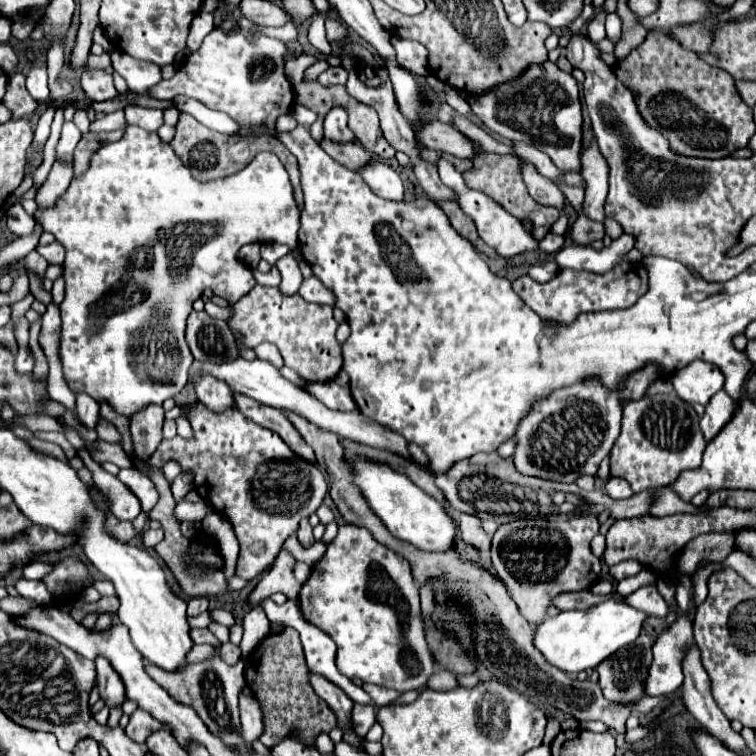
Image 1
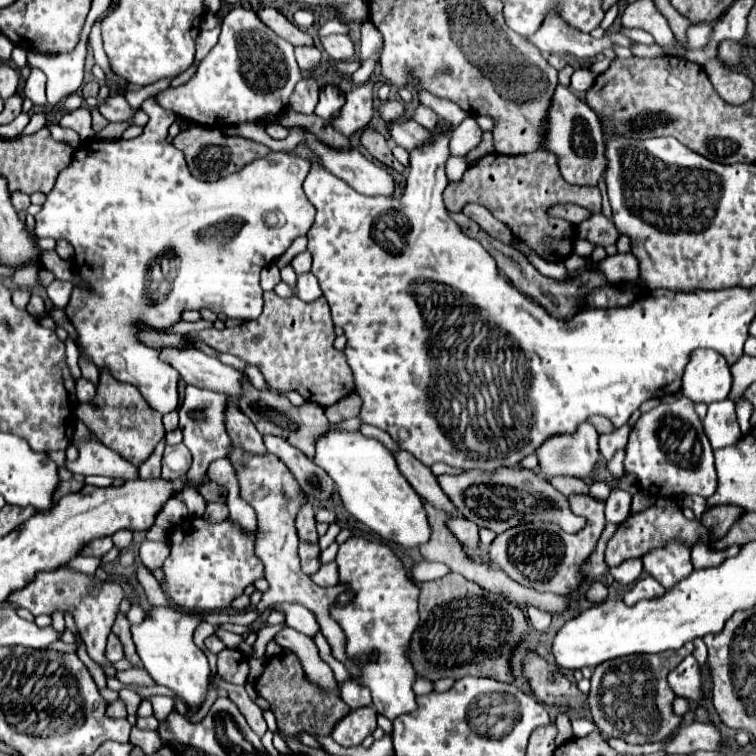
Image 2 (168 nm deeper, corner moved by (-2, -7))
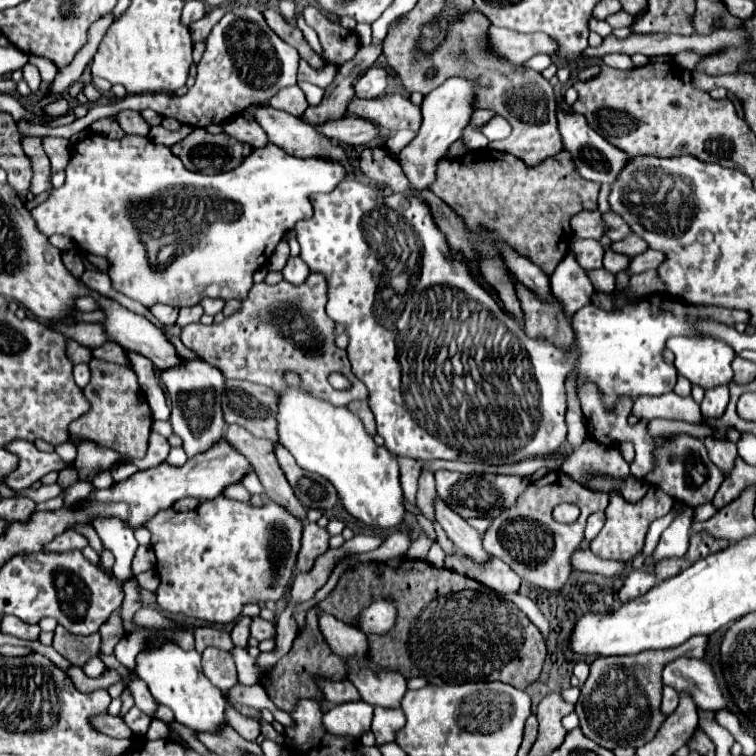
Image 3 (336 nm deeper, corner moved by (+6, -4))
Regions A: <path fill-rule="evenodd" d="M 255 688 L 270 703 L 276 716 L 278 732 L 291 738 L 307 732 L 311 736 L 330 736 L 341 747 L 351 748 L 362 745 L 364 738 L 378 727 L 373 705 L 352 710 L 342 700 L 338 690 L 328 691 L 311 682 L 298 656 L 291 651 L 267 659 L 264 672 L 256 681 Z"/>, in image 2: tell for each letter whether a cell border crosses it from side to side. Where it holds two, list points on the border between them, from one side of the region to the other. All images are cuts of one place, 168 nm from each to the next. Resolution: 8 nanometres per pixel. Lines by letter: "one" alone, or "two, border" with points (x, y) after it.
A: two, border (350, 708), (333, 726), (329, 735)

